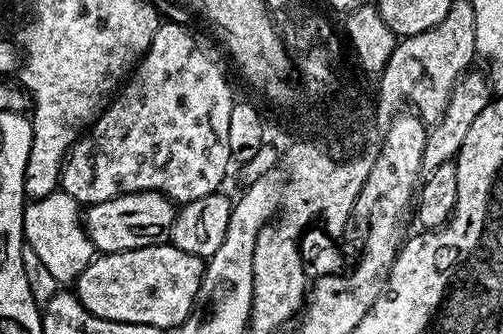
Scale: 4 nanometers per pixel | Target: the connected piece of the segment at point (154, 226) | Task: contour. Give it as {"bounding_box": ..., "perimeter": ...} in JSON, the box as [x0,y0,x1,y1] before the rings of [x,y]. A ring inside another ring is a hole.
{"bounding_box":[84,191,176,255],"perimeter":[[[137,191],[108,201],[91,203],[84,211],[86,235],[99,252],[111,255],[117,251],[131,251],[148,247],[151,242],[165,236],[174,224],[176,204],[158,191]]]}

